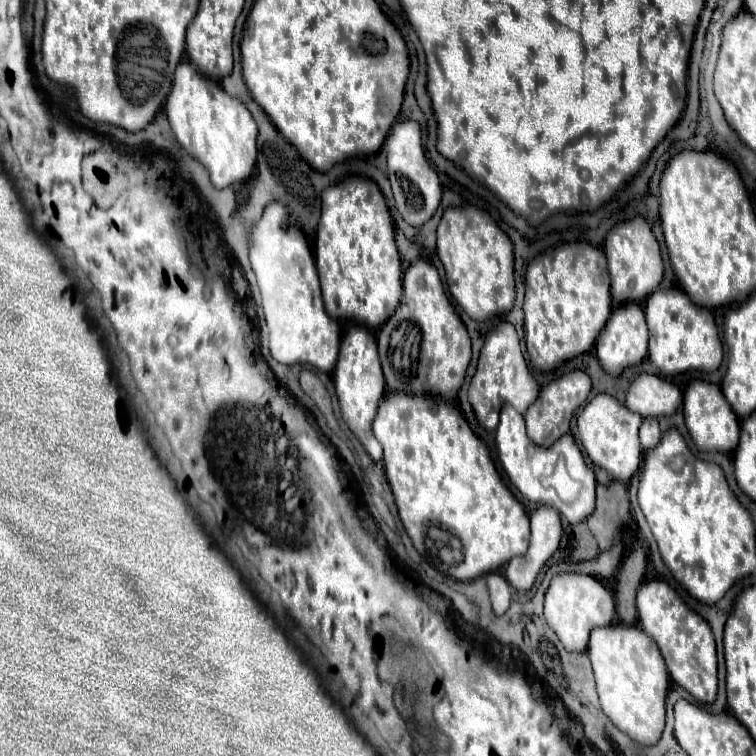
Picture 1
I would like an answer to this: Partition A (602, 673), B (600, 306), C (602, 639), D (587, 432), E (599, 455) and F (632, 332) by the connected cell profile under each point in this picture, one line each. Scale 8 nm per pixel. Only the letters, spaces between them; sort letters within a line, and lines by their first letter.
A C
B
D E
F

